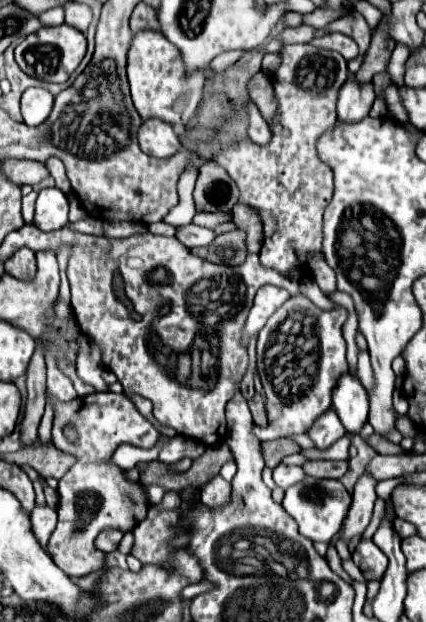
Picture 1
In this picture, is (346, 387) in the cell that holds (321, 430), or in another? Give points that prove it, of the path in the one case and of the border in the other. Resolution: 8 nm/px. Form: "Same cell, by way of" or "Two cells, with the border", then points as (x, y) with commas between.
Two cells, with the border (331, 408), (334, 409), (334, 411), (336, 411), (338, 417), (340, 418), (340, 421), (342, 422), (342, 425), (344, 425), (345, 430), (347, 432)

